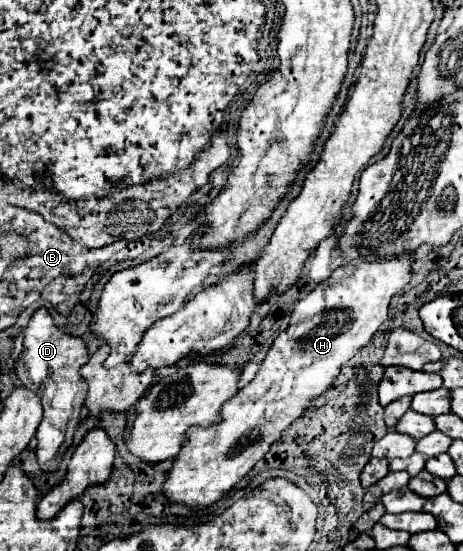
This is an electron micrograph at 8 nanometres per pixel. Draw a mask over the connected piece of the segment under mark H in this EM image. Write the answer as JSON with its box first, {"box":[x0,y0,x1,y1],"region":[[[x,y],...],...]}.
{"box":[163,255,413,507],"region":[[[413,255],[363,261],[337,267],[333,275],[303,297],[289,327],[273,341],[255,379],[235,399],[223,405],[223,421],[211,427],[191,427],[187,443],[175,457],[163,493],[169,501],[189,507],[207,507],[233,489],[249,469],[265,457],[271,443],[303,415],[307,405],[325,393],[341,367],[365,345],[387,319],[389,303],[411,279]]]}

